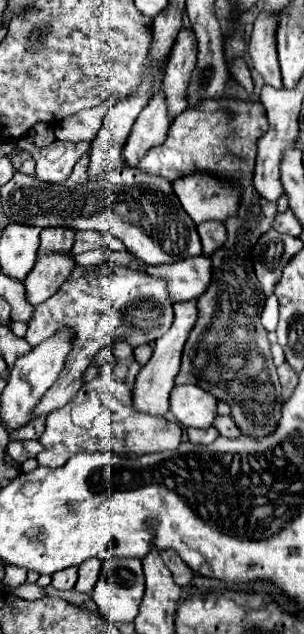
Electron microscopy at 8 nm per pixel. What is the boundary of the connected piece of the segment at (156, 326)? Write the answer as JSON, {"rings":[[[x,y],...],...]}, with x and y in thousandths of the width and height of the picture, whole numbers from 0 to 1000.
{"rings":[[[342,415],[342,421],[329,418],[283,434],[276,427],[276,421],[250,418],[237,437],[191,456],[184,465],[112,487],[112,497],[92,509],[92,525],[79,535],[105,547],[204,516],[230,516],[250,525],[250,541],[217,566],[217,579],[191,601],[145,620],[118,639],[118,648],[105,648],[112,658],[164,655],[178,645],[211,642],[237,623],[250,623],[250,617],[270,610],[263,595],[322,550],[362,547],[375,535],[401,535],[434,547],[507,541],[566,513],[566,478],[553,472],[546,450],[526,440],[375,415]]]}

